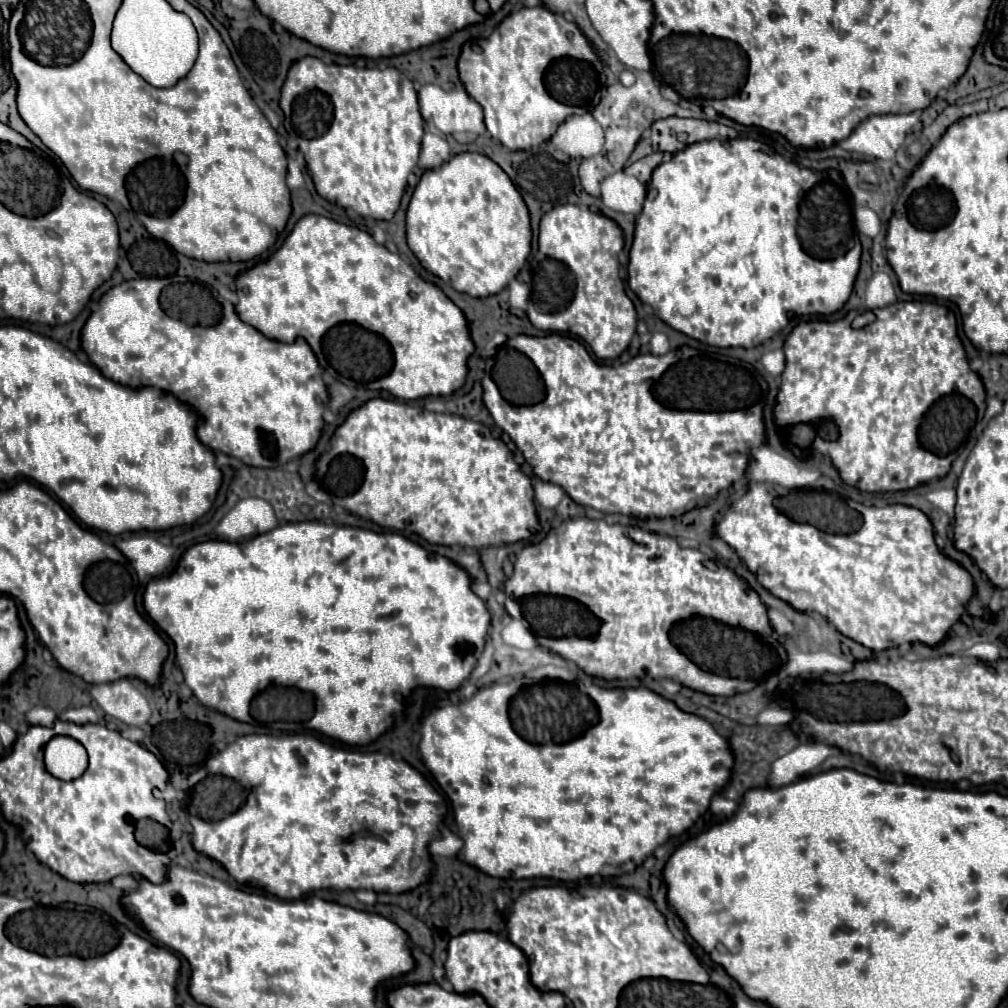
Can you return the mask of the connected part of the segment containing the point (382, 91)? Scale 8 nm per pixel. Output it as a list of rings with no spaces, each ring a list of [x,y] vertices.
[[[303,57],[295,61],[287,73],[281,87],[279,107],[285,115],[285,131],[299,143],[315,189],[323,199],[339,203],[352,220],[356,215],[393,219],[407,177],[417,165],[423,137],[423,117],[417,107],[417,91],[405,75],[393,67],[359,69],[353,65],[325,65],[321,59]]]

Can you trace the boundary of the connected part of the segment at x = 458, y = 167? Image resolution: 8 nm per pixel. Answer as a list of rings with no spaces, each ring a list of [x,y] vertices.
[[[457,153],[419,179],[407,209],[407,245],[419,263],[459,293],[489,297],[499,293],[523,267],[531,251],[531,225],[523,197],[507,173],[481,153]]]

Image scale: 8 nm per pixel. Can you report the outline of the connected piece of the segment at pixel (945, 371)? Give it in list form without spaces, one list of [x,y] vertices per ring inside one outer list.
[[[901,301],[883,309],[875,309],[875,323],[863,327],[863,329],[851,329],[851,321],[859,315],[859,311],[849,311],[843,319],[837,321],[805,321],[795,325],[795,329],[789,333],[783,351],[787,357],[785,363],[785,371],[781,375],[781,387],[777,391],[775,397],[775,405],[773,405],[773,421],[787,431],[800,423],[821,423],[821,421],[829,421],[839,429],[839,437],[835,441],[826,441],[817,436],[813,444],[809,448],[810,452],[821,452],[823,455],[829,455],[833,467],[839,471],[841,479],[847,485],[853,485],[861,491],[867,493],[885,493],[885,491],[905,491],[905,489],[913,489],[921,483],[929,483],[933,479],[941,479],[949,473],[949,467],[953,463],[953,459],[959,455],[959,451],[963,449],[969,431],[975,427],[977,420],[980,421],[984,417],[985,389],[983,383],[979,379],[977,373],[973,373],[969,369],[969,361],[965,357],[963,345],[957,337],[957,321],[953,311],[949,311],[945,305],[939,303],[927,303],[927,301]]]

